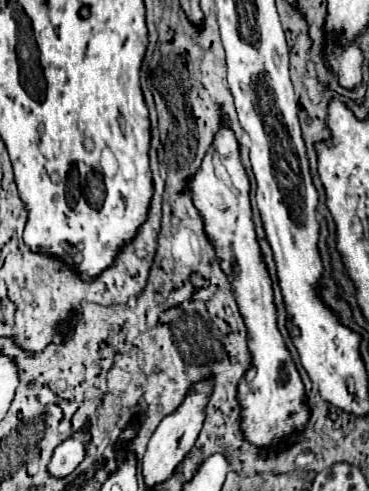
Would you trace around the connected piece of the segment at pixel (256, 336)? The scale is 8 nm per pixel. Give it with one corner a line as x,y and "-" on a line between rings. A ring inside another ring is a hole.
227,124
221,126
217,138
205,156
199,172
191,180
191,194
197,210
205,220
205,232
213,240
221,268
225,270
239,310
245,318
247,334
249,334
249,348
253,354
253,366
249,370
249,380
243,378
239,386
239,402
241,402
241,416
243,416
243,432
249,442
259,448
265,448
265,456
273,454
267,450
273,442
283,440
295,430
301,430
309,418
309,410
305,406
305,390
299,378
299,372
291,360
289,350
277,330
277,314
273,306
273,292
271,280
267,276
265,262
259,252
257,236
253,230
251,220
251,204
249,204
249,178
245,168
239,160
239,148
233,132

